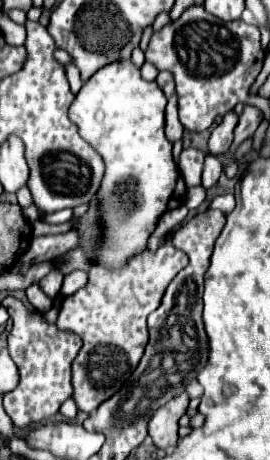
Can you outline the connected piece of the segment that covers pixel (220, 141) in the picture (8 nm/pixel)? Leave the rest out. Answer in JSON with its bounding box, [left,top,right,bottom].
[209,110,239,156]

